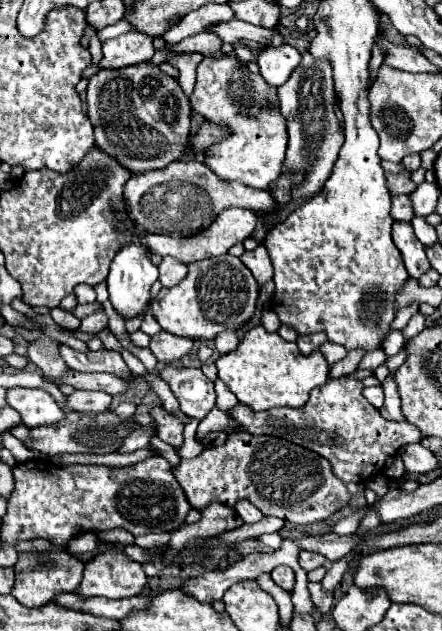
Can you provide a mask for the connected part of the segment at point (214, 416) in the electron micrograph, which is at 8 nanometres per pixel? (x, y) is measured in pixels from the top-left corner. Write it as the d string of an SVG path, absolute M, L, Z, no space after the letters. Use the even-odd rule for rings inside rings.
M213 408L201 422L199 422L199 428L197 428L197 434L195 434L195 440L197 444L203 446L205 442L205 436L211 434L211 432L217 432L217 430L225 430L225 432L233 432L229 430L229 416L217 408Z

